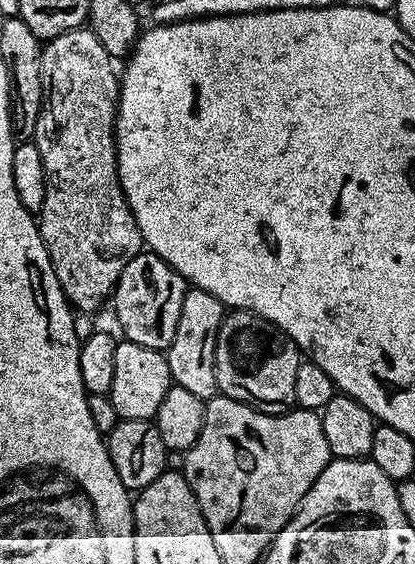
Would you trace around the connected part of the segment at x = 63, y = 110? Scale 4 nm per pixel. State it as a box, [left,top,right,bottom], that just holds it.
[33,26,145,313]

